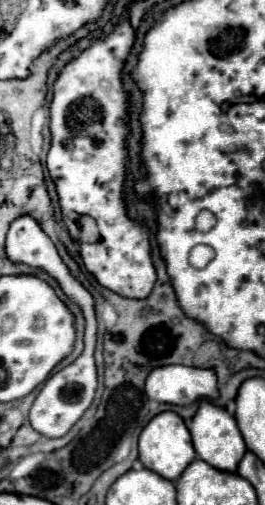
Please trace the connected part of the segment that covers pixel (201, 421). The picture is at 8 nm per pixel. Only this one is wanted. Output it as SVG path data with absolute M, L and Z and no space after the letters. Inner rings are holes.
M202 401L196 415L192 417L190 435L192 435L192 443L194 443L198 459L206 461L208 465L212 465L218 471L236 473L238 461L242 459L242 453L246 453L246 443L244 443L242 433L240 433L238 425L236 425L236 419L232 415L228 415L226 409L216 407L216 405L208 403L208 401Z

